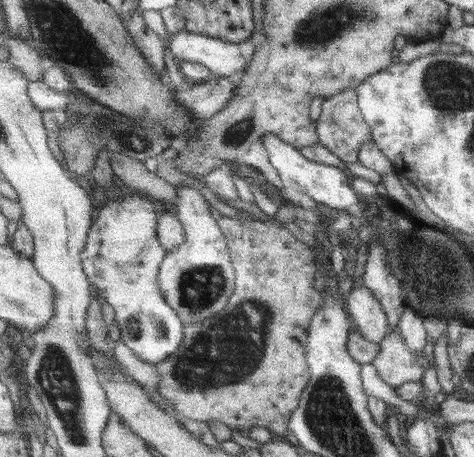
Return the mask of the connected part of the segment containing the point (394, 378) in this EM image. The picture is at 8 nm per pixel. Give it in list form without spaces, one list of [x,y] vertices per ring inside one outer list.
[[[399,327],[384,338],[380,355],[372,364],[383,381],[394,387],[404,385],[407,381],[421,381],[425,371],[404,341]]]

